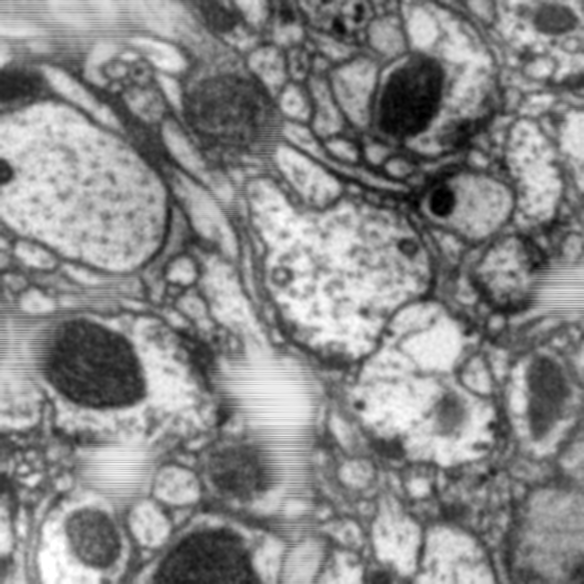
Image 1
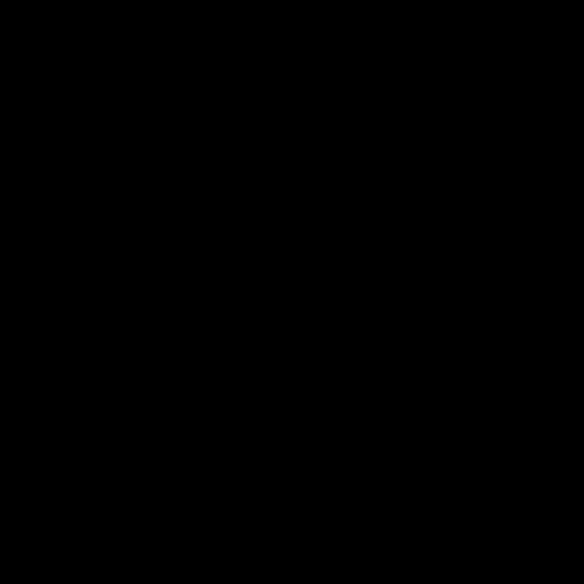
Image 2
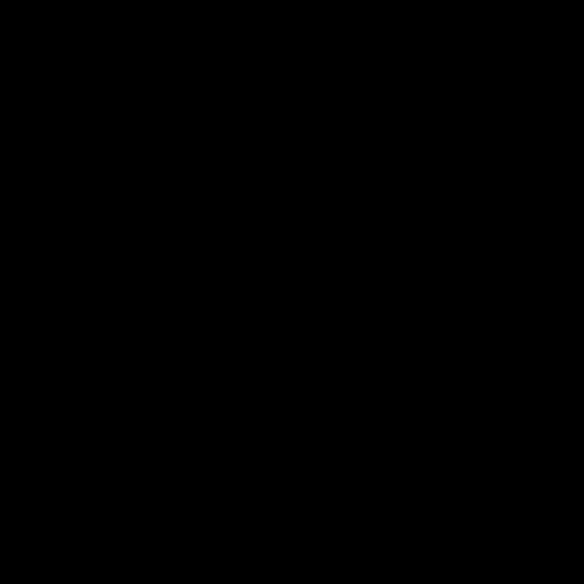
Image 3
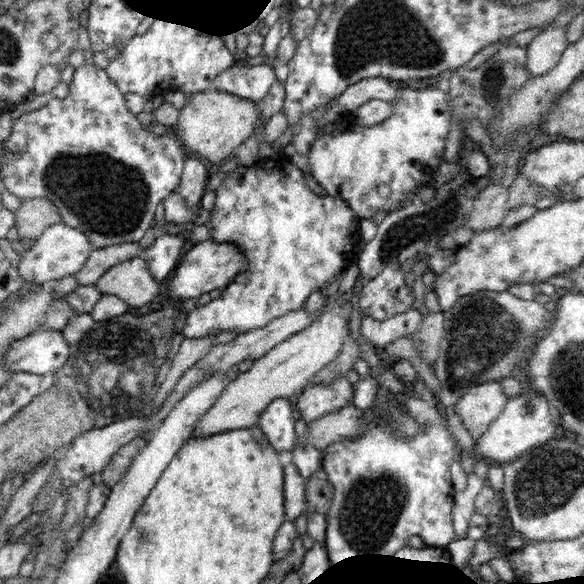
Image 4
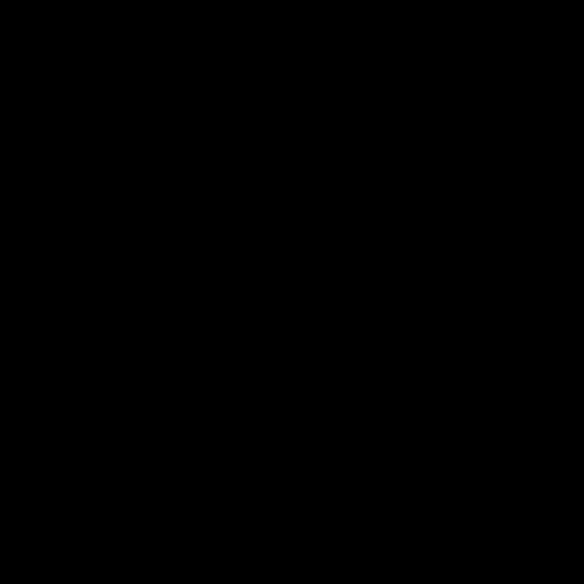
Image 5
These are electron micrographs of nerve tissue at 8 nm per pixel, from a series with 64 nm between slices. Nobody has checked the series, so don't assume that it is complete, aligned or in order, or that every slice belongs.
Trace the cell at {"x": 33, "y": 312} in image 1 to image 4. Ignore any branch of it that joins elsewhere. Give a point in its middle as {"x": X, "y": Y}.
{"x": 314, "y": 568}

